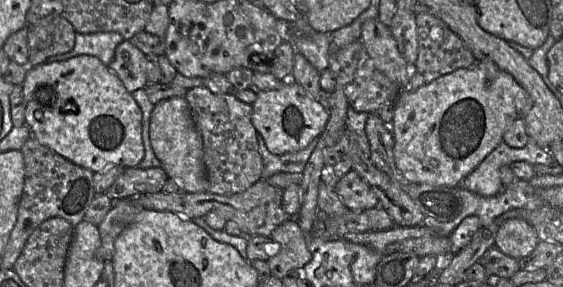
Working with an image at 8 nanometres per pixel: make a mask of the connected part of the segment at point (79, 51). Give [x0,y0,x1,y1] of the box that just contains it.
[45,32,124,66]

